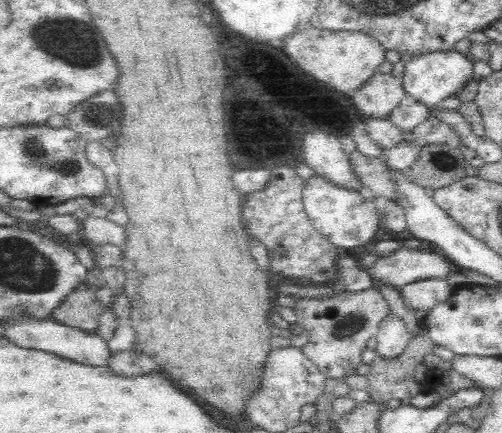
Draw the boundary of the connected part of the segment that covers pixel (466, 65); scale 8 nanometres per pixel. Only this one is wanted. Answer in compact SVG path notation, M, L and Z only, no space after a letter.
M455 50L431 52L414 57L406 63L401 79L402 86L415 101L430 108L436 107L443 99L461 91L467 82L473 79L474 67L472 62L467 55Z

